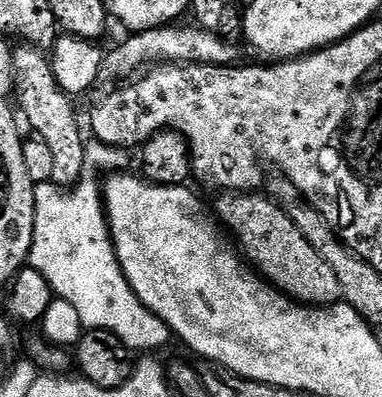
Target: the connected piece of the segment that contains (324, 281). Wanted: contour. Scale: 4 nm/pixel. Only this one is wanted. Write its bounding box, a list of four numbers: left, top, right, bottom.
[215,191,342,307]

